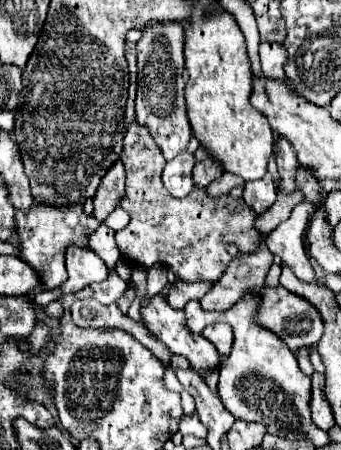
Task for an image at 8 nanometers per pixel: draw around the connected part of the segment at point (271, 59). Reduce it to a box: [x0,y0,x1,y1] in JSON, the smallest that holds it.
[260,42,286,80]

